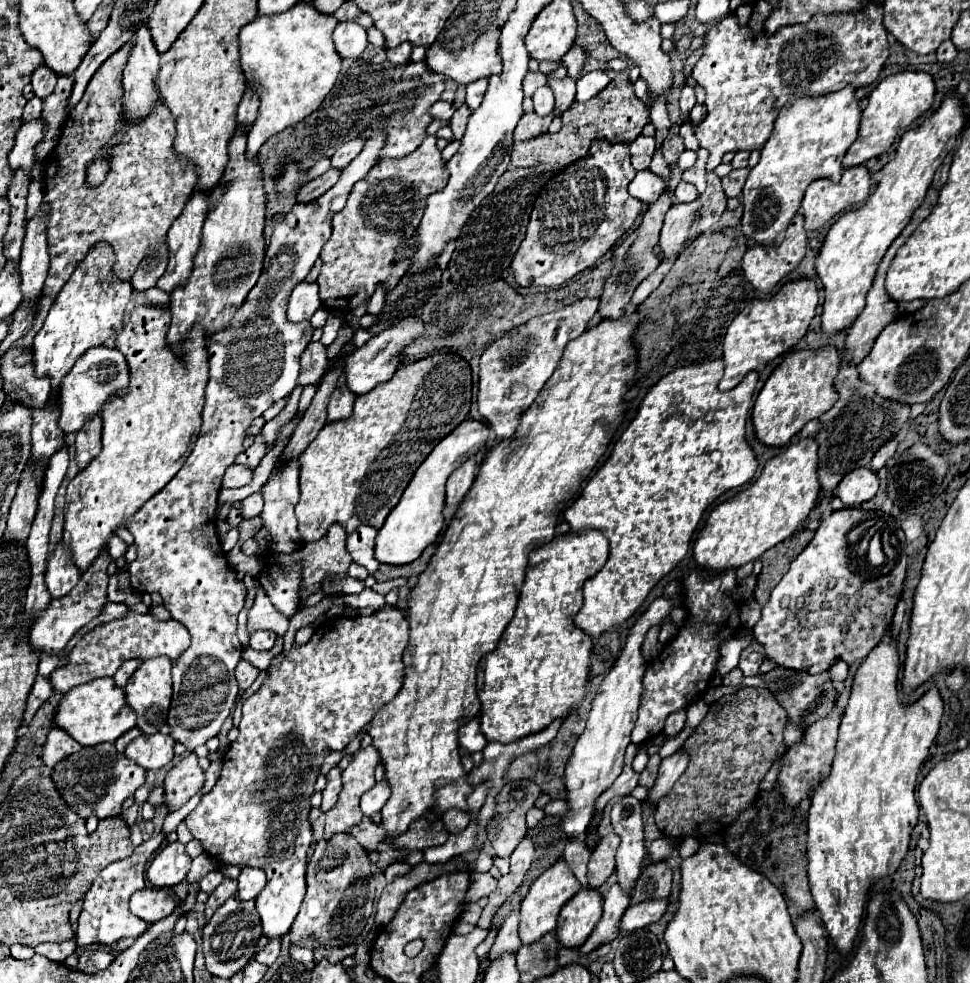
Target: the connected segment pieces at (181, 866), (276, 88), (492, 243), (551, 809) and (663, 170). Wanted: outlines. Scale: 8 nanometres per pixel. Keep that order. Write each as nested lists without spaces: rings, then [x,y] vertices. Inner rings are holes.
[[[174,841],[164,845],[152,859],[146,875],[154,887],[172,887],[184,881],[186,871],[190,869],[190,857],[186,853],[186,845]]]
[[[298,1],[292,9],[286,13],[278,15],[258,15],[250,25],[240,29],[240,67],[244,71],[244,77],[248,85],[258,93],[260,99],[260,109],[258,117],[248,131],[248,141],[246,141],[246,157],[254,159],[258,155],[260,145],[274,133],[280,133],[286,127],[296,125],[304,117],[308,117],[314,109],[320,107],[324,97],[330,93],[334,81],[338,79],[340,73],[340,55],[334,49],[332,43],[332,31],[336,27],[336,17],[334,15],[322,15],[318,13],[310,3]]]
[[[626,71],[618,73],[608,87],[604,87],[588,103],[574,103],[562,117],[562,129],[558,133],[544,133],[530,141],[512,145],[512,161],[502,173],[496,189],[476,207],[474,217],[462,229],[456,241],[456,249],[448,263],[448,271],[454,283],[460,285],[486,285],[498,281],[502,271],[510,267],[510,261],[526,235],[526,223],[534,197],[540,193],[544,183],[552,177],[548,173],[558,173],[570,163],[578,161],[588,153],[588,145],[594,139],[606,141],[632,141],[640,135],[642,127],[648,123],[650,107],[634,95],[634,87],[628,81]]]
[[[550,801],[546,807],[544,807],[544,811],[546,811],[546,815],[556,815],[556,817],[564,817],[566,813],[568,813],[568,803],[566,801]]]
[[[660,149],[656,151],[656,155],[654,155],[652,163],[650,163],[650,171],[652,171],[652,173],[656,173],[656,175],[660,175],[660,177],[664,177],[666,181],[670,179],[670,165],[666,165],[666,163],[664,163]]]

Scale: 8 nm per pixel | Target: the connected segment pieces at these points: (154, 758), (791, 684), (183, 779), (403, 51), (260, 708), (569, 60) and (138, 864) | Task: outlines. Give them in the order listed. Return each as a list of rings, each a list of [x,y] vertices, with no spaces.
[[[162,733],[140,735],[126,747],[126,757],[144,769],[162,769],[174,757],[174,739]]]
[[[776,667],[776,669],[772,669],[770,673],[764,673],[764,675],[744,677],[744,685],[770,689],[770,693],[774,693],[776,701],[786,709],[788,721],[794,723],[794,725],[798,725],[802,731],[808,729],[810,725],[814,725],[816,721],[828,717],[828,713],[832,711],[834,701],[836,701],[836,689],[834,689],[834,685],[832,685],[832,681],[830,681],[830,677],[828,677],[828,671],[826,671],[826,673],[810,675],[810,673],[796,671],[796,669],[782,669],[782,667]]]
[[[190,753],[182,757],[168,773],[164,781],[166,805],[170,811],[180,809],[194,793],[204,785],[204,771],[198,765],[198,755]]]
[[[402,43],[394,49],[388,49],[388,61],[394,65],[406,65],[410,61],[410,53],[412,53],[412,45],[410,43]]]
[[[386,607],[368,617],[328,619],[306,645],[294,645],[288,655],[278,655],[268,667],[270,677],[242,705],[240,735],[230,743],[214,789],[186,817],[188,831],[212,859],[226,865],[252,865],[266,873],[268,881],[260,897],[256,897],[256,909],[262,919],[262,931],[270,939],[282,937],[290,929],[306,893],[306,855],[312,843],[308,813],[320,765],[330,751],[344,749],[372,721],[378,709],[396,697],[404,681],[402,653],[408,645],[408,635],[410,629],[404,613],[396,607]]]
[[[574,45],[564,57],[562,57],[562,61],[564,61],[564,65],[566,65],[566,69],[568,69],[568,75],[572,77],[572,79],[578,79],[578,73],[580,73],[580,69],[582,69],[582,65],[584,65],[584,49],[582,47],[578,47],[578,45]]]
[[[158,833],[150,839],[146,839],[142,845],[138,845],[134,849],[134,853],[130,857],[126,857],[122,861],[116,861],[116,863],[108,865],[104,871],[100,871],[100,875],[94,879],[90,891],[84,895],[84,905],[82,905],[82,913],[80,913],[78,929],[76,929],[76,943],[80,947],[92,945],[92,943],[114,945],[120,939],[128,939],[128,937],[134,939],[134,937],[140,937],[146,931],[148,923],[130,913],[128,901],[130,901],[130,895],[134,891],[146,887],[146,881],[144,881],[146,863],[156,853],[162,839],[164,839],[164,833]]]

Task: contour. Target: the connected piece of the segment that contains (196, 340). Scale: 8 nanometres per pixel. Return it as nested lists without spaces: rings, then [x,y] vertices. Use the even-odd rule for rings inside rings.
[[[138,305],[132,309],[130,313],[130,321],[124,325],[124,329],[120,331],[120,335],[116,337],[116,347],[118,351],[124,353],[126,361],[128,361],[128,367],[130,367],[130,389],[124,393],[124,395],[116,395],[110,403],[106,403],[106,407],[102,409],[102,451],[98,457],[94,457],[94,461],[90,461],[90,465],[86,469],[82,469],[70,483],[68,483],[68,489],[66,489],[66,509],[64,509],[64,535],[62,535],[62,543],[72,551],[72,561],[74,565],[84,571],[88,569],[94,559],[100,555],[100,551],[106,547],[108,543],[108,537],[116,531],[118,525],[122,525],[126,519],[130,519],[150,497],[154,497],[178,471],[180,467],[184,465],[187,456],[190,454],[194,447],[194,443],[198,437],[198,433],[201,429],[201,413],[204,407],[204,387],[206,387],[206,381],[208,381],[208,351],[206,351],[206,341],[204,341],[204,333],[202,329],[198,329],[198,325],[192,329],[192,333],[188,335],[186,343],[184,343],[184,359],[178,359],[166,345],[166,329],[170,325],[170,313],[168,309],[160,309],[160,307],[152,307],[152,305]]]

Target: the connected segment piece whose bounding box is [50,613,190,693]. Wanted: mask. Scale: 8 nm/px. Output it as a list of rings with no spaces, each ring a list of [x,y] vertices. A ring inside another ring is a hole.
[[[130,613],[128,617],[114,619],[104,625],[96,625],[92,631],[88,631],[72,649],[70,659],[54,669],[50,675],[52,687],[56,691],[66,693],[68,689],[88,683],[98,677],[112,677],[116,669],[122,665],[122,661],[138,657],[138,659],[152,659],[158,655],[166,655],[170,659],[178,659],[190,645],[190,633],[186,631],[184,625],[178,621],[156,621],[150,613],[140,615],[140,613]]]

